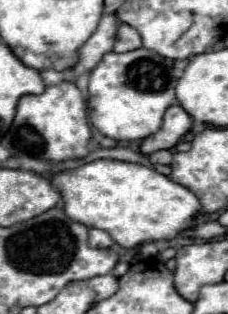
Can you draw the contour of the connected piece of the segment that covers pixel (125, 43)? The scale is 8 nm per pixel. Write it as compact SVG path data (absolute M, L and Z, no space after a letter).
M121 24L121 28L117 30L117 44L115 44L115 52L129 52L129 50L137 50L141 48L141 36L139 32L129 26L129 24Z

